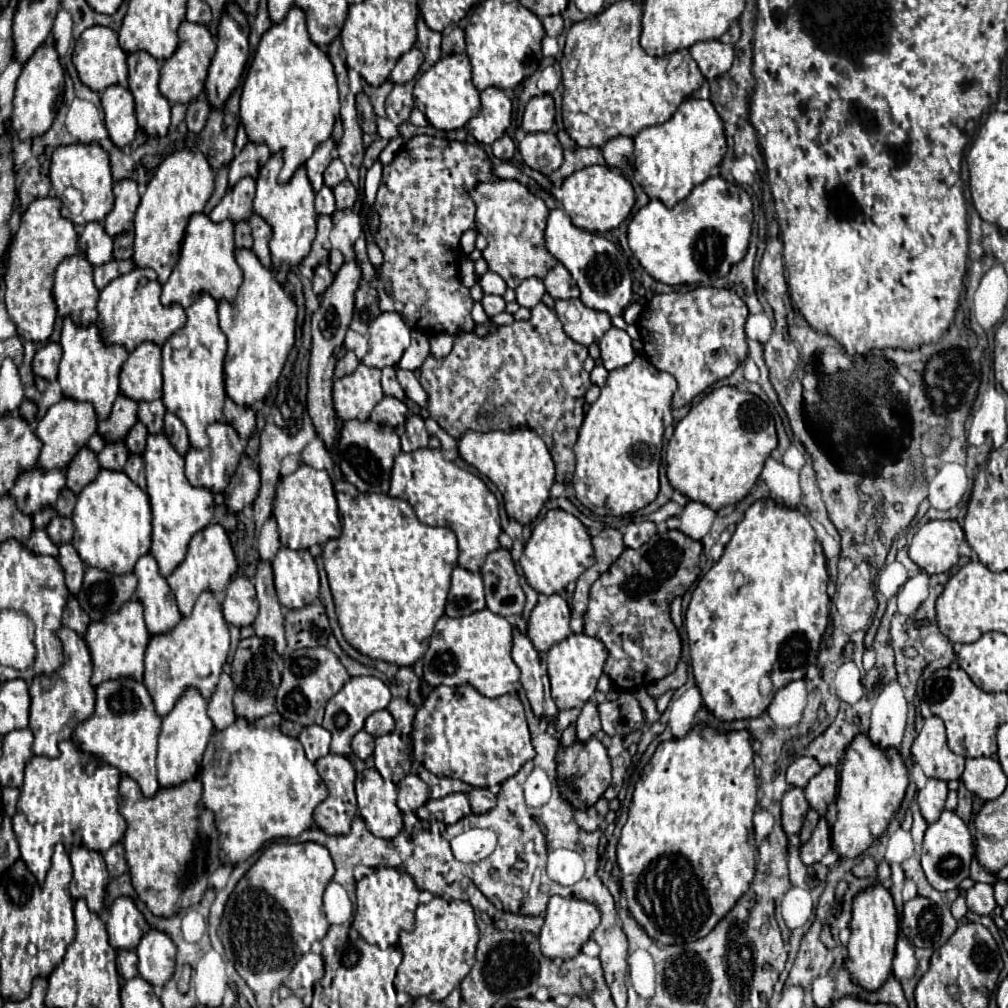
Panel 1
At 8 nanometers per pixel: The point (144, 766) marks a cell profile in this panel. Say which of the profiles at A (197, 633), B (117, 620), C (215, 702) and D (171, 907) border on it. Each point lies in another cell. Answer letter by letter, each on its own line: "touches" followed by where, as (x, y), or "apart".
A: touches (151, 699)
B: touches (119, 677)
C: apart
D: touches (139, 786)

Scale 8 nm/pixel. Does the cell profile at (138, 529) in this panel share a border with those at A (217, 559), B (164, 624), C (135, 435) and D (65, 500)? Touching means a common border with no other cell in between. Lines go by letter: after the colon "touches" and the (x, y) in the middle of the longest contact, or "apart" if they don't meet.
A: apart
B: touches (138, 559)
C: apart
D: touches (74, 505)

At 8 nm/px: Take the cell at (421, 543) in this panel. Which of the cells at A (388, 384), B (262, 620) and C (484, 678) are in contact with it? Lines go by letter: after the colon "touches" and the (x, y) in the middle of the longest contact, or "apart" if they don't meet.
A: apart
B: apart
C: touches (431, 635)

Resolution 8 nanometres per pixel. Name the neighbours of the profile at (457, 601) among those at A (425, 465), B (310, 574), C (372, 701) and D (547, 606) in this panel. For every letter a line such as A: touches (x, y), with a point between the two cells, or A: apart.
A: touches (467, 568)
B: apart
C: apart
D: apart

